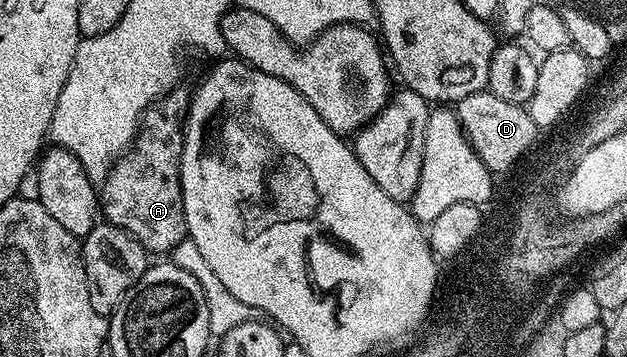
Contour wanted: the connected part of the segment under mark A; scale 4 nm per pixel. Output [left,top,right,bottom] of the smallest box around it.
[97,85,189,253]

